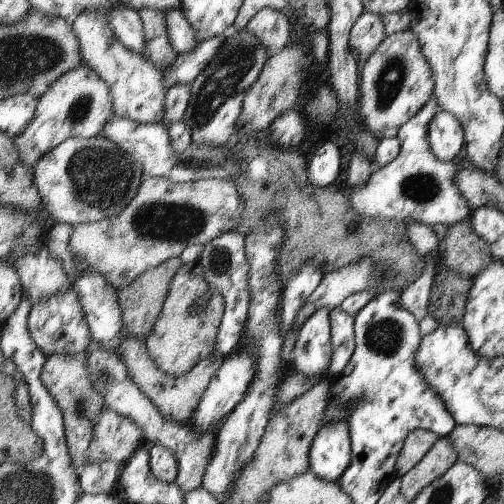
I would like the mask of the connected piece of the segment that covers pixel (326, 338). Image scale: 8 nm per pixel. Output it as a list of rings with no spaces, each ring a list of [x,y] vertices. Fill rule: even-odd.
[[[320,308],[316,310],[312,316],[303,324],[300,329],[298,340],[293,350],[293,363],[296,372],[308,378],[327,378],[328,366],[332,364],[332,354],[334,354],[334,346],[332,346],[332,336],[330,328],[330,309]]]

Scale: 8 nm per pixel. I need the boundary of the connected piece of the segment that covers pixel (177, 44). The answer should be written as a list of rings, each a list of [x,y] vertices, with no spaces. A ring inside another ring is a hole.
[[[172,8],[164,12],[166,14],[166,26],[168,26],[168,37],[177,55],[190,52],[194,46],[198,46],[202,42],[202,40],[196,40],[196,32],[180,8]]]

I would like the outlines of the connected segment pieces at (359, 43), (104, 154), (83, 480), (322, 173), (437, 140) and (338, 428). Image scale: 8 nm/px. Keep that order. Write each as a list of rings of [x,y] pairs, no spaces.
[[[364,11],[350,30],[348,46],[363,63],[385,40],[385,34],[385,27],[380,15]]]
[[[106,137],[67,138],[36,164],[32,180],[55,224],[78,225],[112,218],[132,202],[143,183],[143,165]]]
[[[106,461],[102,464],[88,464],[80,472],[80,486],[84,494],[114,494],[121,475],[121,465]]]
[[[324,142],[314,150],[306,166],[304,184],[310,188],[326,188],[336,183],[341,173],[341,147],[336,142]]]
[[[440,109],[429,128],[431,152],[440,162],[463,157],[464,128],[452,113]]]
[[[347,422],[326,424],[309,451],[309,470],[320,480],[338,482],[351,466],[351,434]]]

